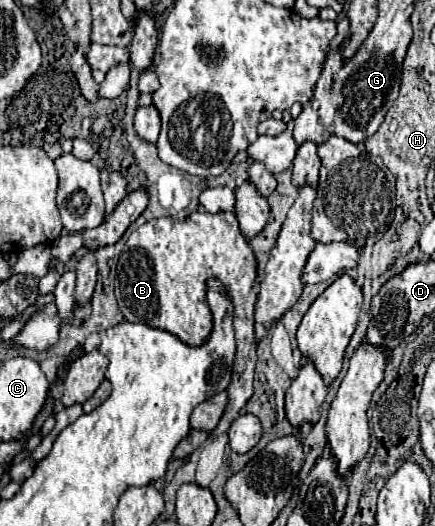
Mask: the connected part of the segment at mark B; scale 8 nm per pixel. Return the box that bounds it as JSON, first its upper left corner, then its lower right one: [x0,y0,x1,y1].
[115,211,257,435]

